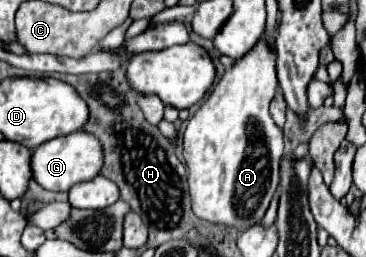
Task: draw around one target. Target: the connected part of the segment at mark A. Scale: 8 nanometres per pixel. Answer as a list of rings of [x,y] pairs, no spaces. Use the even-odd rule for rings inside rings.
[[[261,36],[255,50],[225,70],[185,128],[183,156],[189,170],[193,212],[207,222],[247,230],[265,216],[277,190],[283,132],[269,114],[269,104],[279,86],[275,58],[275,48]]]

